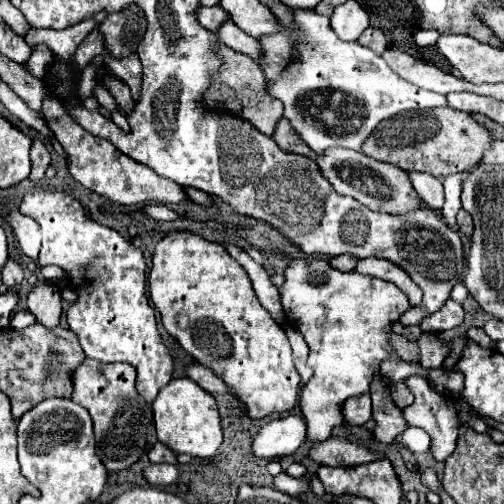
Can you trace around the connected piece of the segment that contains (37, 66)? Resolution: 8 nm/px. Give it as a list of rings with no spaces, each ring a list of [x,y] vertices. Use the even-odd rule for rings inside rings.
[[[37,44],[32,48],[32,54],[30,60],[28,60],[28,69],[29,72],[37,78],[42,78],[46,72],[48,64],[52,62],[53,52],[48,50],[46,45]]]

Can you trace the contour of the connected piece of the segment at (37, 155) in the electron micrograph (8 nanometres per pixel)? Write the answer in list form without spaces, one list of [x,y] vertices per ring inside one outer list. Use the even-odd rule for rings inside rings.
[[[34,140],[32,142],[32,150],[30,150],[30,158],[32,158],[32,174],[30,174],[30,180],[32,182],[38,182],[44,178],[44,172],[50,164],[50,154],[46,150],[46,146],[42,144],[42,140]]]

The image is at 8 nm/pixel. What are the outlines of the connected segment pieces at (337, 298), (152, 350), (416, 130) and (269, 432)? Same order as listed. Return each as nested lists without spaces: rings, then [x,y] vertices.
[[[282,256],[288,266],[286,282],[278,288],[288,322],[304,336],[310,356],[308,366],[314,370],[300,394],[300,408],[308,424],[308,438],[322,442],[332,434],[334,426],[344,422],[340,406],[350,396],[370,392],[372,380],[380,372],[380,364],[388,354],[396,354],[390,344],[392,324],[410,310],[408,298],[400,288],[386,280],[372,280],[360,272],[340,272],[326,260],[298,260]]]
[[[28,192],[20,204],[20,214],[32,216],[32,220],[36,220],[42,226],[40,264],[60,266],[66,274],[68,288],[78,294],[76,302],[68,306],[66,318],[68,328],[78,336],[84,354],[98,362],[128,362],[130,366],[134,366],[138,372],[136,390],[140,392],[144,402],[150,404],[158,390],[170,382],[174,372],[174,358],[158,332],[156,312],[146,294],[146,258],[142,250],[132,246],[118,230],[112,230],[88,218],[82,204],[62,192]]]
[[[444,106],[406,112],[382,120],[372,136],[364,142],[362,152],[374,160],[390,162],[406,172],[426,172],[436,178],[444,178],[480,164],[484,152],[492,146],[492,140],[494,138],[488,128],[478,124],[470,114]]]
[[[286,416],[264,424],[252,440],[252,454],[256,458],[280,458],[292,454],[306,438],[306,424],[300,416]]]

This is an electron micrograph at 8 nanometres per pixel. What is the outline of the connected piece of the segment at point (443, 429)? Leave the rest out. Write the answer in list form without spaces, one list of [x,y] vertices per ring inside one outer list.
[[[412,376],[412,378],[406,378],[404,382],[408,384],[408,388],[414,394],[414,402],[408,408],[402,410],[406,426],[416,426],[416,428],[422,428],[424,432],[428,432],[430,438],[432,438],[430,452],[436,458],[436,462],[444,464],[444,460],[448,460],[448,456],[452,456],[452,452],[456,448],[456,438],[458,438],[458,424],[456,424],[458,420],[456,420],[456,414],[458,414],[458,410],[456,410],[454,402],[450,402],[444,396],[438,396],[438,392],[434,392],[424,378]]]

